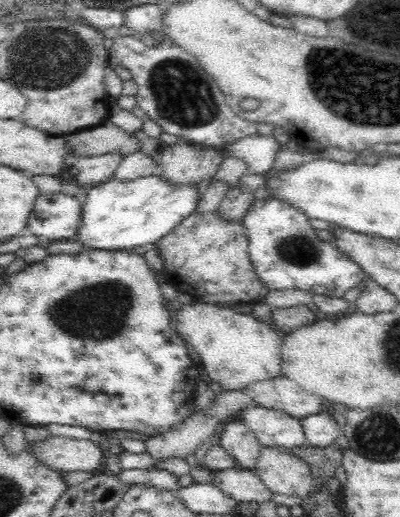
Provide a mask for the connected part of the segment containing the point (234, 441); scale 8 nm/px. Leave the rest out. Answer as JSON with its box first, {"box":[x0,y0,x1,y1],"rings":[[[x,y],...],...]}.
{"box":[219,420,263,471],"rings":[[[237,420],[228,422],[222,428],[219,444],[236,458],[238,467],[252,471],[263,448],[256,434],[243,421]]]}

